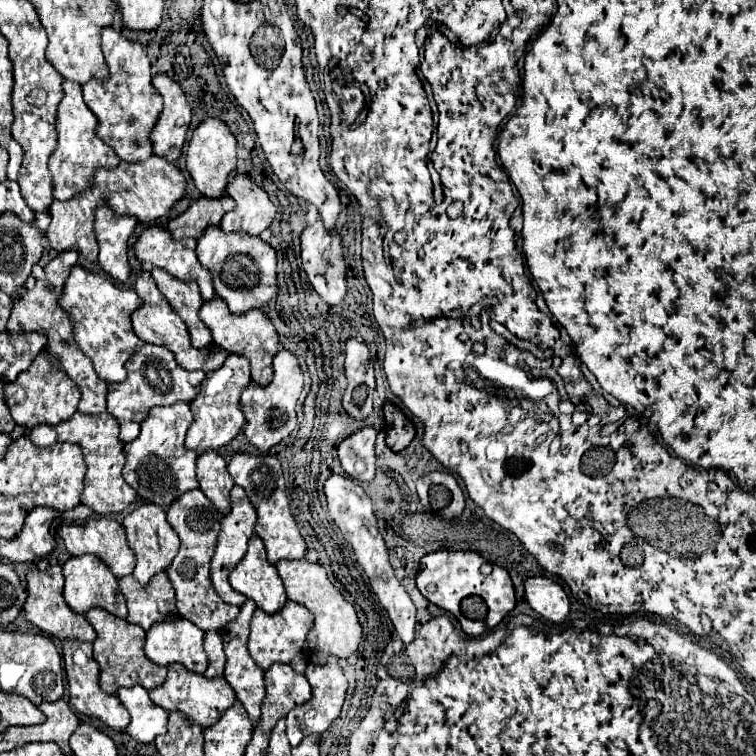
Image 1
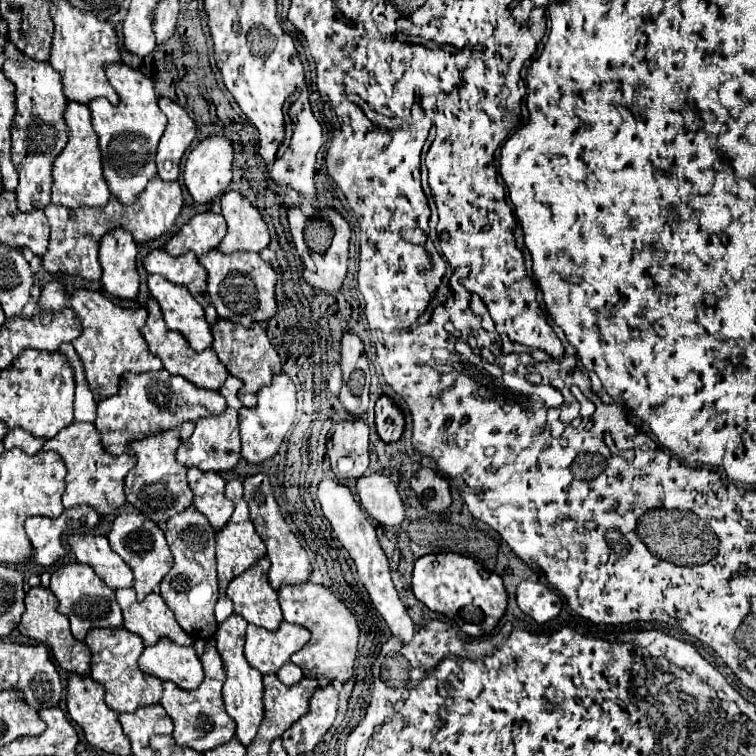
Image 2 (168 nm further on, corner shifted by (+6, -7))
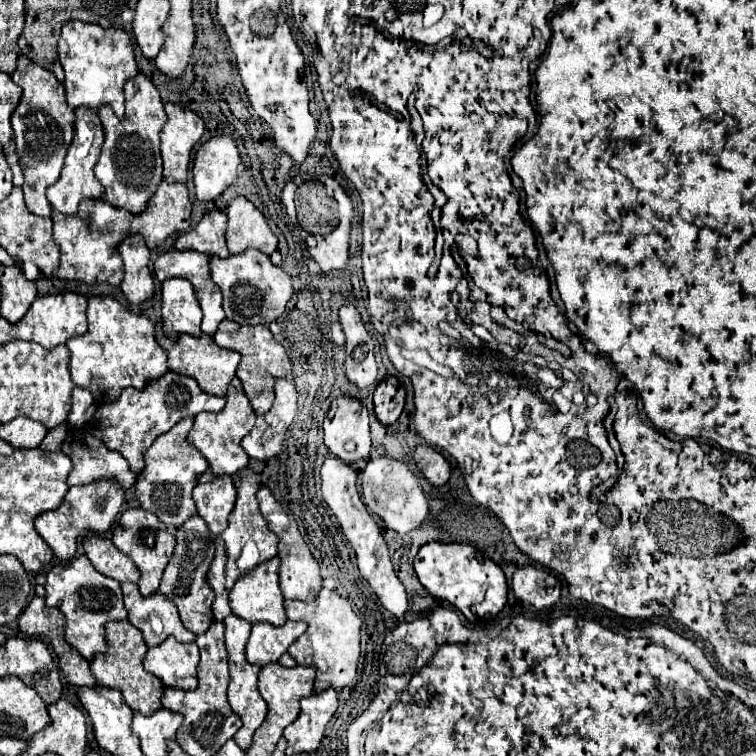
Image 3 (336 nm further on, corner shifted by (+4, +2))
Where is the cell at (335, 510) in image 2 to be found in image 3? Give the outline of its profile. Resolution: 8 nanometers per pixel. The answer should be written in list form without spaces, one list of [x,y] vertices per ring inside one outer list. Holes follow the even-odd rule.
[[[327,457],[323,467],[321,467],[321,493],[325,503],[331,507],[333,515],[337,517],[347,541],[351,543],[351,547],[355,549],[357,555],[357,565],[361,575],[369,581],[371,589],[375,591],[375,595],[379,597],[381,605],[395,617],[403,617],[407,613],[407,593],[405,587],[401,585],[399,577],[393,571],[391,559],[389,559],[389,551],[387,551],[387,543],[381,535],[379,525],[375,523],[375,519],[369,515],[367,507],[363,505],[359,491],[357,491],[357,473],[351,465],[339,461],[337,457]]]

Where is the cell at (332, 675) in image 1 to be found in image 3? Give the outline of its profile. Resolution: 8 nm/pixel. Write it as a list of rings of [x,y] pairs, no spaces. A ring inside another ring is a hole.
[[[333,687],[301,699],[301,713],[283,737],[287,739],[287,755],[315,751],[323,739],[323,731],[337,711],[337,691]]]

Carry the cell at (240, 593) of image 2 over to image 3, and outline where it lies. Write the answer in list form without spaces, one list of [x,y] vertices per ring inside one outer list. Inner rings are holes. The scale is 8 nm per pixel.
[[[273,557],[273,559],[257,565],[255,569],[251,569],[249,573],[245,573],[245,577],[237,579],[237,583],[233,585],[233,589],[229,593],[233,613],[237,613],[241,619],[245,619],[249,623],[267,621],[271,625],[283,625],[287,621],[285,607],[283,607],[285,597],[283,597],[283,593],[279,589],[277,569],[279,569],[279,557]]]

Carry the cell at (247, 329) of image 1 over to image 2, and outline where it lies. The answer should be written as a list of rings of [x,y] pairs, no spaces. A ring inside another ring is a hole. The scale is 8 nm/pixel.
[[[219,320],[217,324],[213,324],[211,334],[213,334],[213,350],[217,352],[219,360],[225,364],[231,376],[243,380],[243,388],[239,390],[239,400],[243,402],[243,406],[253,408],[257,404],[257,390],[261,386],[271,384],[271,378],[275,374],[281,374],[281,358],[271,346],[267,332],[259,324],[251,328],[243,328],[243,326],[235,326],[233,322]]]

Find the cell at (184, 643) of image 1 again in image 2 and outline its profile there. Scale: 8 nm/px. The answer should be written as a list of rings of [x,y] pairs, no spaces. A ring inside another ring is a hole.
[[[161,638],[155,646],[145,648],[139,668],[159,680],[169,680],[183,690],[197,690],[203,682],[201,660],[193,646],[177,646],[169,638]]]

